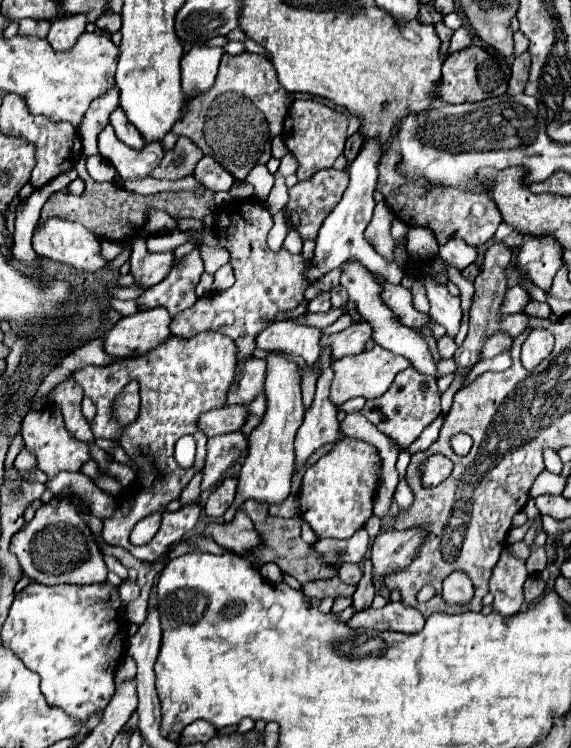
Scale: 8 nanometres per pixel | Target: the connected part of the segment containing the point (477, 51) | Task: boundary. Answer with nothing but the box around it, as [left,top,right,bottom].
[437,46,508,104]

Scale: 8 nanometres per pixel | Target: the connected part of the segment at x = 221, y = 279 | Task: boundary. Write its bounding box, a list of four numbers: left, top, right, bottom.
[212,269,235,292]

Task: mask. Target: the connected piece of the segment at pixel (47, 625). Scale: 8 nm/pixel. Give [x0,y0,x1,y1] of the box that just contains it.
[1,582,125,720]

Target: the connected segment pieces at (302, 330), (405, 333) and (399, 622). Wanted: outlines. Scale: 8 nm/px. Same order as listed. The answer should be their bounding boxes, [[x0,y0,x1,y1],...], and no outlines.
[[257,320,321,366],[341,262,437,376],[347,602,425,634]]

